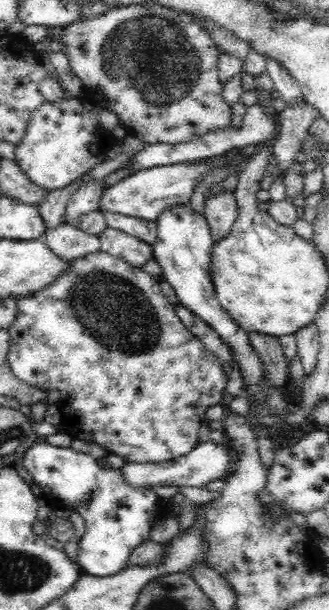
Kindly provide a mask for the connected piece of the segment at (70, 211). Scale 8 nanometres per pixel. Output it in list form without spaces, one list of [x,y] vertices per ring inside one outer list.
[[[90,180],[83,183],[65,204],[62,223],[80,228],[80,218],[99,206],[99,196],[106,186],[103,181]]]

